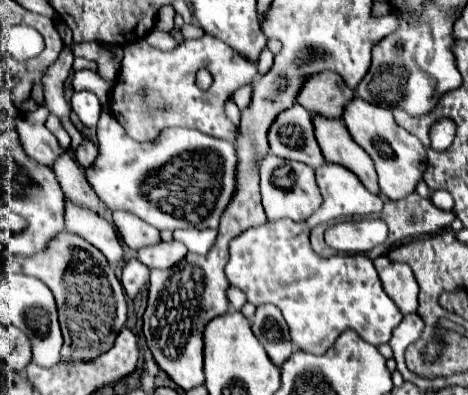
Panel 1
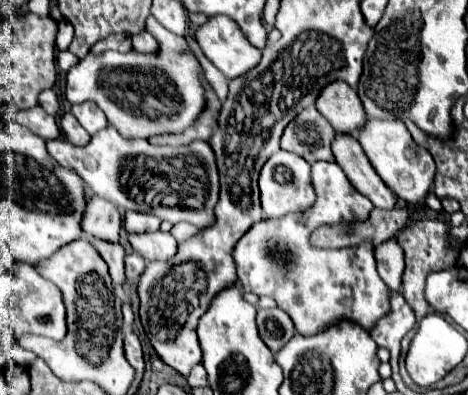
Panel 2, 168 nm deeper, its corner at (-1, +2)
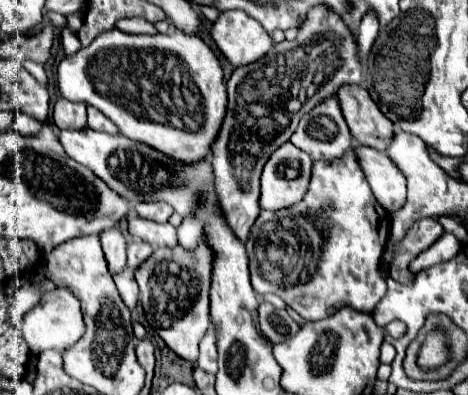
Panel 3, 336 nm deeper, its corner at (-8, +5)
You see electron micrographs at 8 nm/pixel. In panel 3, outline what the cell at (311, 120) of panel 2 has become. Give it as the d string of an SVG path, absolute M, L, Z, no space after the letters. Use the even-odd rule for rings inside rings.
M336 97L326 99L304 115L290 141L306 151L312 161L338 159L344 155L352 147L352 135L344 123Z

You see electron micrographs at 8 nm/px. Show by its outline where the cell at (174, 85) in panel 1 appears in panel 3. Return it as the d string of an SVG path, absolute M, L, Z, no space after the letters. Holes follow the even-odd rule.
M222 11L210 37L234 67L258 61L272 47L270 35L244 11Z

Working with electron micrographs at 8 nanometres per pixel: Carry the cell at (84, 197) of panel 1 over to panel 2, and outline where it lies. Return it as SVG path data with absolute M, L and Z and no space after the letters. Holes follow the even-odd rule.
M89 194L89 204L83 216L83 232L93 238L101 238L103 242L119 242L119 228L119 210L109 200Z

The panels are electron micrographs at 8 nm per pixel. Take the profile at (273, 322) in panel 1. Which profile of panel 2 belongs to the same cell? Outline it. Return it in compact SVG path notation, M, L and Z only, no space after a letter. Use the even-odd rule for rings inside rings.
M259 308L257 310L257 328L259 328L259 336L271 348L271 352L277 352L295 334L295 326L291 318L281 308L271 308L271 310Z

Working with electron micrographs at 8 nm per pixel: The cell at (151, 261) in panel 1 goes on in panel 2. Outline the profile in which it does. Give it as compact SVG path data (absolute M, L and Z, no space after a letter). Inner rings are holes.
M149 232L149 234L127 234L133 250L145 260L169 260L177 252L177 242L169 232Z

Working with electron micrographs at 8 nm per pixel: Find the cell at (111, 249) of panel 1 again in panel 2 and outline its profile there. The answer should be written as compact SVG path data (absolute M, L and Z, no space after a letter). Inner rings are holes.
M89 238L89 240L95 246L95 250L101 254L101 258L107 262L113 286L123 286L125 284L125 272L123 272L125 252L123 252L121 244L109 244L109 242L101 242L101 240L95 240L95 238Z

